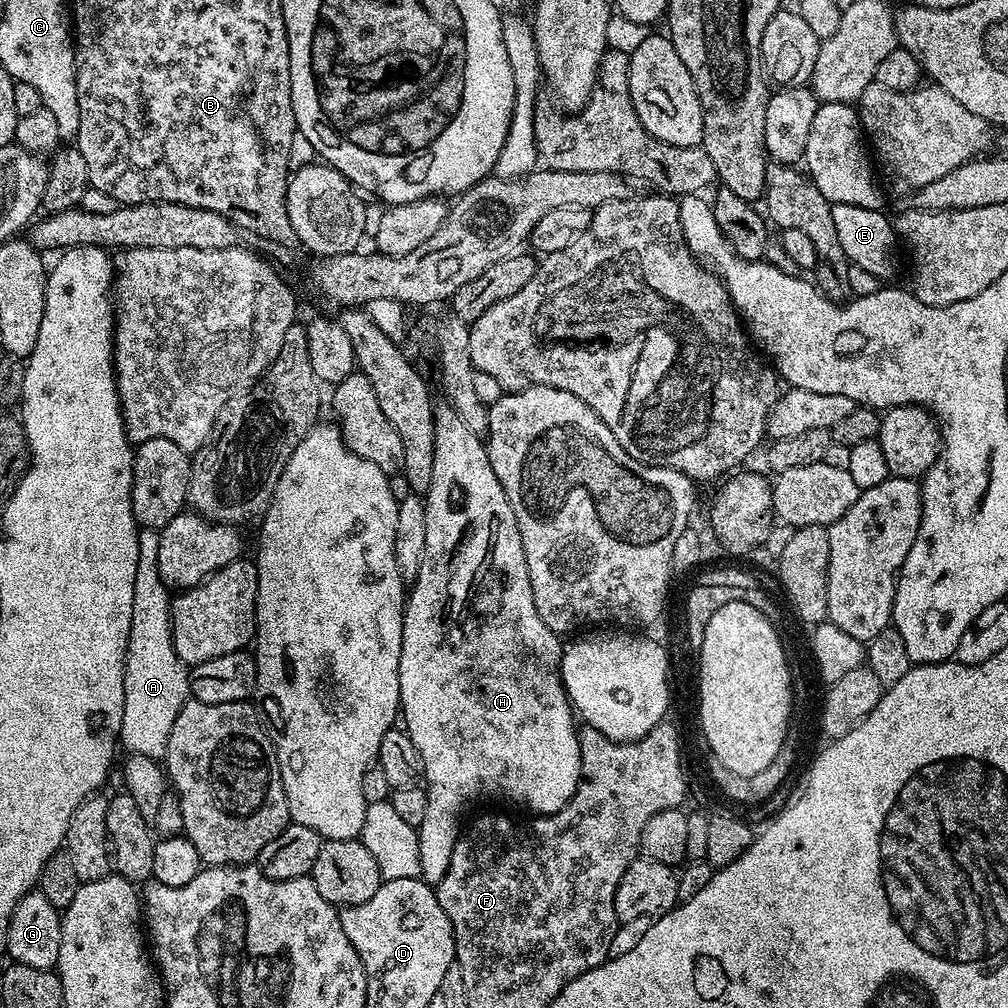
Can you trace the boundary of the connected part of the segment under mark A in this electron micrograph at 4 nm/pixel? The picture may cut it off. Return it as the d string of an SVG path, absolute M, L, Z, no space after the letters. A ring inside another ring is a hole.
M156 530L140 532L138 574L134 578L134 614L130 618L130 638L124 652L124 709L118 744L125 753L146 754L146 758L163 761L174 718L178 718L178 710L182 710L190 698L190 668L174 650L170 589L158 574L159 537Z

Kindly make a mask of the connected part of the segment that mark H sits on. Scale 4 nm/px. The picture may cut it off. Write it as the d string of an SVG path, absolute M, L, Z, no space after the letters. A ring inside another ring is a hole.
M447 402L437 403L435 405L436 413L434 414L434 478L430 478L430 490L426 493L426 499L423 501L426 518L426 550L422 554L422 566L418 570L416 579L411 585L410 591L406 596L404 605L404 625L402 626L402 654L400 655L400 712L402 713L402 724L406 729L408 736L414 742L414 746L418 746L418 754L422 754L422 762L424 770L422 773L423 779L428 779L426 783L426 791L428 793L428 801L426 802L426 818L422 818L422 826L418 830L418 855L421 859L421 872L419 879L425 884L436 885L442 882L442 878L446 874L446 870L450 866L450 858L454 854L454 846L456 841L462 835L462 824L460 828L460 811L467 806L471 800L476 800L480 795L484 796L505 796L508 800L513 800L516 804L525 804L536 816L549 816L558 810L562 810L562 806L566 806L566 802L572 800L574 790L580 781L580 767L582 766L582 754L580 753L580 733L578 731L578 720L574 715L572 702L568 698L568 689L564 687L564 681L560 678L558 671L560 667L560 651L562 648L562 640L557 633L550 630L550 626L546 626L546 622L542 622L542 618L538 618L538 610L534 606L534 594L530 590L530 574L526 570L526 554L522 550L522 538L518 534L518 522L514 518L514 510L510 506L510 502L506 498L506 490L502 490L502 482L498 482L498 478L494 476L494 466L490 466L490 458L488 457L488 449L485 441L482 439L481 433L470 430L470 426L466 426L466 422L462 422L462 418L458 418L458 414L452 409L451 404Z

